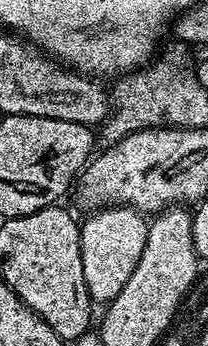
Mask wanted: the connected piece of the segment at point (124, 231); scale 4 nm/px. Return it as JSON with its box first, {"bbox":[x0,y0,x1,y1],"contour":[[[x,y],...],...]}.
{"bbox":[80,206,150,305],"contour":[[[111,206],[91,211],[85,221],[81,221],[80,250],[84,262],[84,282],[88,286],[88,294],[95,305],[109,305],[111,300],[124,290],[128,278],[132,278],[132,270],[136,270],[136,262],[140,262],[140,254],[144,254],[144,246],[148,242],[150,225],[143,213],[135,208]]]}

